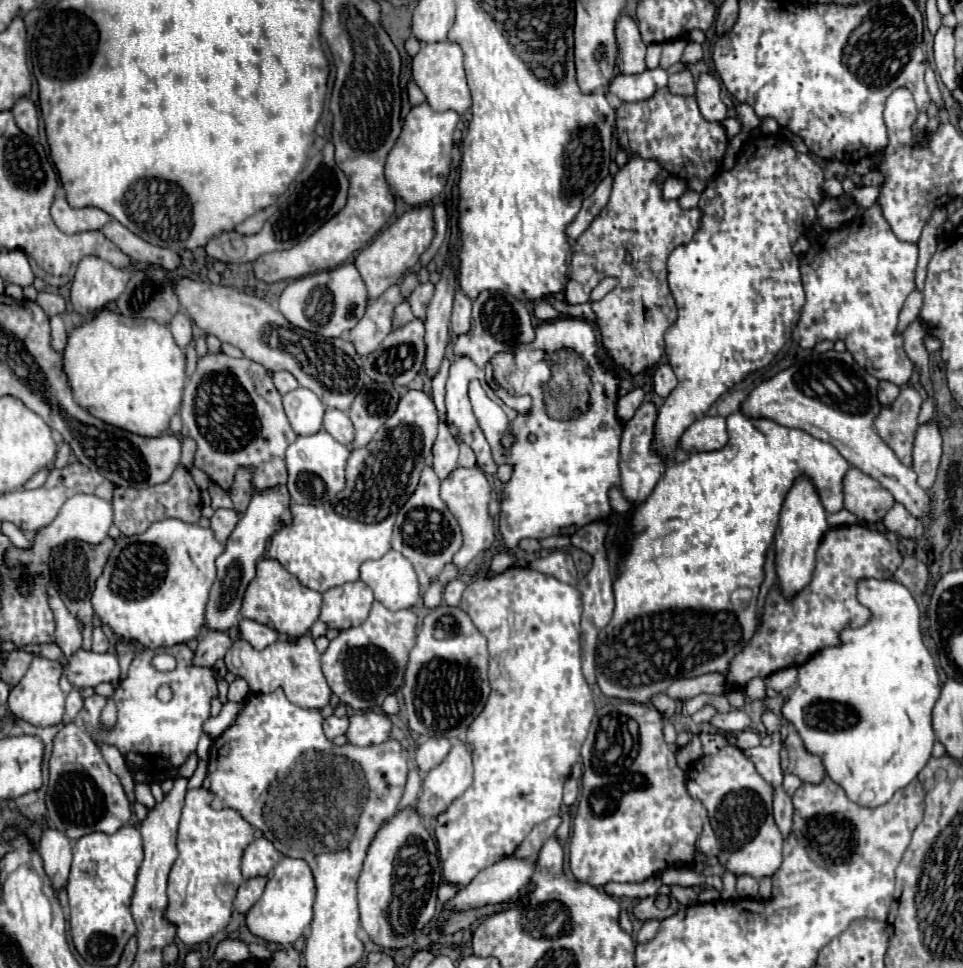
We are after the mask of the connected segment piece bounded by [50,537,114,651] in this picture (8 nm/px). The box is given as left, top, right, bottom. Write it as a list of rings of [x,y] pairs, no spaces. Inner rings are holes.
[[[106,537],[102,543],[98,545],[90,545],[86,541],[68,541],[64,545],[58,545],[50,551],[50,569],[52,569],[52,577],[54,577],[54,583],[58,587],[58,593],[64,601],[64,605],[68,607],[68,611],[86,623],[84,627],[84,645],[82,649],[84,651],[90,651],[90,637],[92,637],[92,603],[90,603],[90,595],[92,595],[92,587],[94,587],[94,581],[98,579],[100,571],[104,569],[104,563],[110,555],[114,547],[114,539],[112,537]]]

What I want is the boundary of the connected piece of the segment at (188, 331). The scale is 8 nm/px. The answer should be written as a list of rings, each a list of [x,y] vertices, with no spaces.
[[[178,311],[170,321],[170,331],[176,339],[176,343],[184,349],[192,341],[192,321],[184,311]]]

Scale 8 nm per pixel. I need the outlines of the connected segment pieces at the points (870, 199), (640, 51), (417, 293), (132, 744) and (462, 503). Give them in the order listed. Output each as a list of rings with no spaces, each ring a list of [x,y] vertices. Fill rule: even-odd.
[[[846,177],[844,179],[844,191],[846,191],[846,195],[850,195],[852,199],[854,199],[854,203],[858,205],[858,209],[864,213],[866,209],[870,209],[879,195],[879,188],[874,186],[862,186],[856,187],[854,185],[854,181],[850,179],[850,177]]]
[[[622,15],[616,25],[616,39],[618,39],[618,57],[622,59],[620,71],[622,73],[642,73],[646,71],[646,45],[640,39],[640,31],[634,19]]]
[[[422,283],[410,293],[408,305],[410,305],[416,319],[424,319],[428,303],[432,301],[432,297],[434,297],[434,285],[432,283]]]
[[[174,645],[156,651],[144,649],[138,653],[128,669],[128,679],[124,679],[114,691],[114,701],[118,707],[118,721],[114,727],[100,725],[100,713],[106,705],[106,697],[92,695],[84,699],[84,707],[80,711],[84,725],[92,731],[96,741],[116,745],[130,769],[154,767],[156,771],[168,771],[182,765],[186,757],[196,751],[202,735],[202,723],[210,717],[210,699],[218,695],[218,689],[212,671],[194,667],[192,655],[194,651],[188,645]],[[158,653],[172,655],[178,661],[176,669],[168,673],[158,671],[152,665],[152,657]],[[164,683],[168,683],[172,689],[172,699],[168,703],[162,703],[156,697],[158,687]]]
[[[458,467],[448,479],[442,481],[440,497],[446,501],[448,509],[452,511],[452,515],[460,523],[460,529],[462,529],[462,535],[464,535],[464,545],[454,555],[454,565],[458,569],[464,569],[478,553],[490,549],[490,545],[494,541],[496,527],[494,527],[494,519],[488,513],[490,493],[492,493],[492,487],[490,487],[488,477],[484,475],[484,471],[480,471],[480,467],[472,467],[472,469]]]

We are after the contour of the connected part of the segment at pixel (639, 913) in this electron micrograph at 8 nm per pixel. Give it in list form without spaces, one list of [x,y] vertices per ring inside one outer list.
[[[646,897],[646,899],[640,899],[640,901],[634,905],[632,913],[634,913],[634,917],[636,917],[638,921],[646,921],[646,919],[660,919],[660,921],[662,921],[662,919],[674,915],[676,909],[678,909],[678,901],[676,901],[674,897],[672,897],[672,901],[670,901],[670,907],[664,909],[664,911],[660,911],[660,909],[654,905],[654,897]]]

